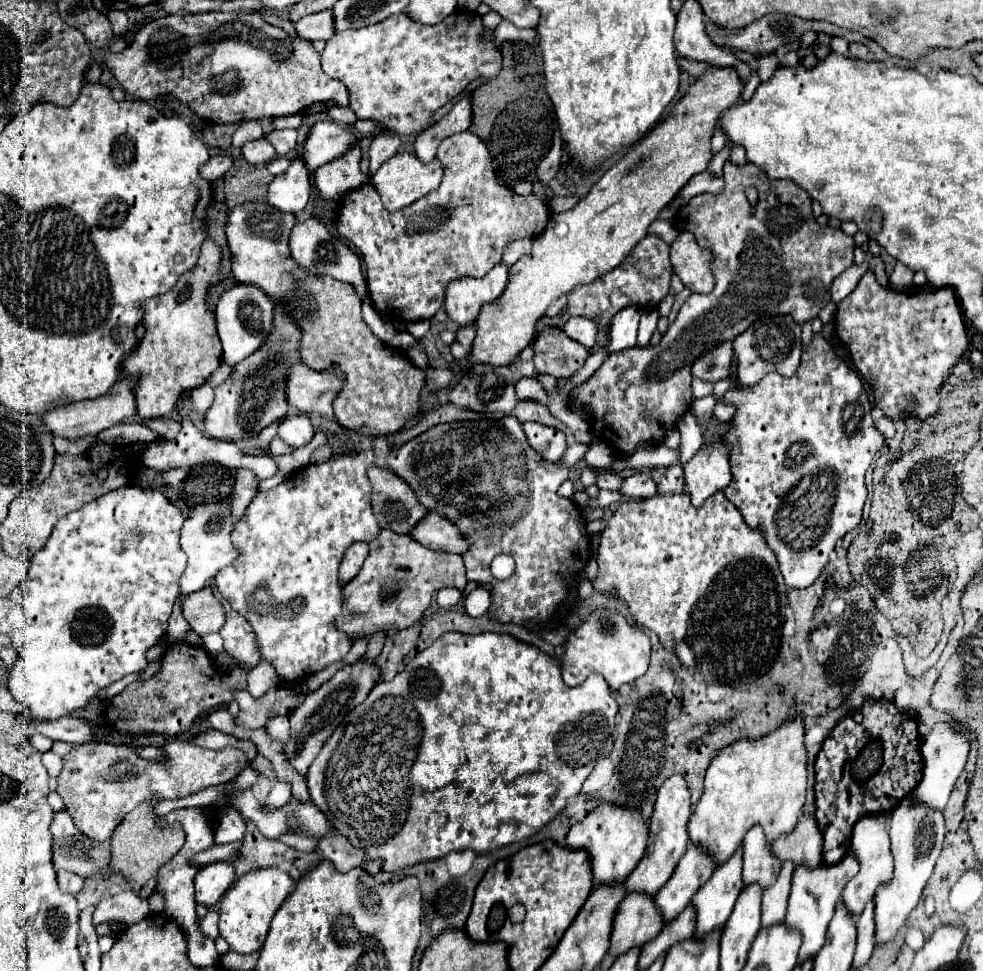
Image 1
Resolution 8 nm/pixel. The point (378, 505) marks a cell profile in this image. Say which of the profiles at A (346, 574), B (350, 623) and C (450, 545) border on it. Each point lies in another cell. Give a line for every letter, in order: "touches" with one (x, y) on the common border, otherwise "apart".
A: apart
B: touches (394, 531)
C: touches (418, 522)

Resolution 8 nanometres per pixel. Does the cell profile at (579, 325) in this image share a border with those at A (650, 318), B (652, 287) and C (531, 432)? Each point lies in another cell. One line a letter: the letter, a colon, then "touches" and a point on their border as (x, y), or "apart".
A: apart
B: touches (587, 318)
C: apart

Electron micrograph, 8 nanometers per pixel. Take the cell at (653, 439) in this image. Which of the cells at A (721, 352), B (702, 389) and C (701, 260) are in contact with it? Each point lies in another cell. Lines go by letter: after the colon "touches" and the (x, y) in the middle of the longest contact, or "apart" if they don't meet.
A: touches (707, 351)
B: touches (691, 387)
C: touches (710, 262)

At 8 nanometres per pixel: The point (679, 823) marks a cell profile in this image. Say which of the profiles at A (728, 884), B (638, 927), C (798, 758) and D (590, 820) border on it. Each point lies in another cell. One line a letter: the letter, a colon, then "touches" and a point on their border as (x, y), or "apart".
A: apart
B: touches (640, 893)
C: touches (687, 825)
D: touches (643, 853)

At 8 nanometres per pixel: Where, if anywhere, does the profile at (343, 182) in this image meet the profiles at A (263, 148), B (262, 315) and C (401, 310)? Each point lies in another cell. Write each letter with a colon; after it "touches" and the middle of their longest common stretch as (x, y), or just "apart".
A: apart
B: apart
C: touches (352, 190)

